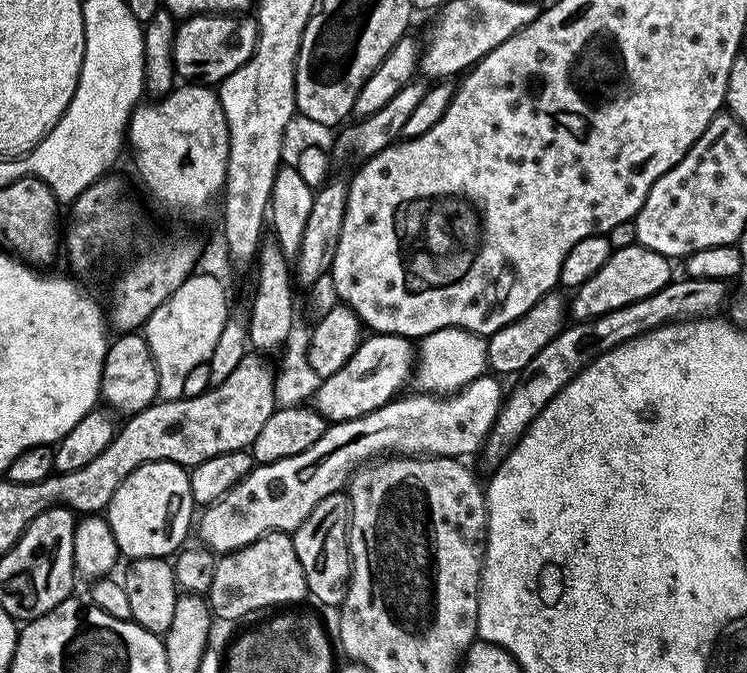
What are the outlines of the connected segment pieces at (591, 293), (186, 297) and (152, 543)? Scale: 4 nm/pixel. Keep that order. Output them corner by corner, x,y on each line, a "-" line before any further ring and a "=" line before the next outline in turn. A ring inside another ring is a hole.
633,243
624,249
613,251
612,257
604,263
602,270
594,274
581,288
575,289
570,296
570,316
573,321
592,320
595,316
618,310
618,306
630,306
638,298
650,298
658,290
672,283
673,261
654,250
646,250
642,245
=
203,270
182,282
182,286
178,286
178,290
150,314
142,335
150,346
152,361
158,370
160,400
179,400
184,396
186,374
190,374
194,366
208,363
229,315
228,292
223,282
216,276
207,276
=
165,460
150,462
138,466
138,470
131,472
126,482
114,490
114,498
106,509
106,519
125,557
132,560
151,556
168,558
180,551
189,539
188,527
194,524
194,501
188,478
189,473
180,464

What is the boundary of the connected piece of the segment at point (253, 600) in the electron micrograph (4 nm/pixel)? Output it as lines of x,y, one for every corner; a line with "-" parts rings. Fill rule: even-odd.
267,532
254,542
233,552
225,552
217,559
214,582
206,599
213,617
220,621
240,620
263,608
276,610
281,606
296,606
300,599
307,596
302,562
298,562
291,535
287,532

